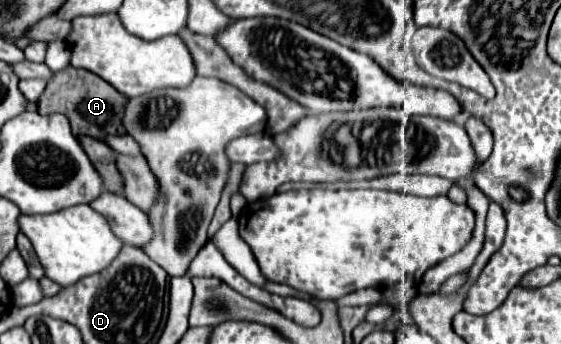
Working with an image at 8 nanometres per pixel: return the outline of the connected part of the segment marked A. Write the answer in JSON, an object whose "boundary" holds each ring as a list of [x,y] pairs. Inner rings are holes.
{"boundary":[[[70,67],[62,73],[54,73],[54,81],[48,83],[46,93],[42,93],[42,101],[38,101],[38,113],[40,115],[52,115],[62,113],[68,117],[72,125],[72,133],[76,137],[90,135],[94,139],[104,141],[106,135],[126,135],[126,127],[122,123],[124,119],[124,107],[128,103],[128,97],[116,91],[110,83],[100,79],[98,75]]]}

